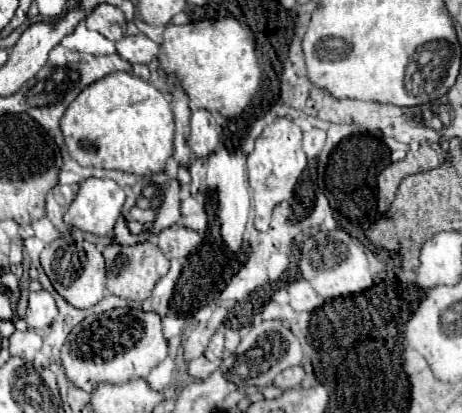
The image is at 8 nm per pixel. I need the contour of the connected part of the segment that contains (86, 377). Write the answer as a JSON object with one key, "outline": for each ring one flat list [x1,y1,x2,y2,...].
{"outline":[[117,307,99,315,89,315,71,333,61,349,61,361,67,377,83,391,91,393,99,383,125,383,131,377,147,377,169,353,163,337,161,317,141,309]]}

